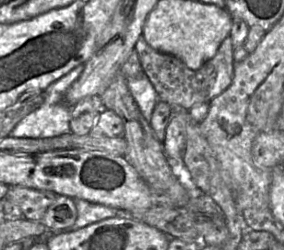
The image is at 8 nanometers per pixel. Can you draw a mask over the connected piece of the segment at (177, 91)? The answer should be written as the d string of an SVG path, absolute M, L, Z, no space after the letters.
M142 36L137 39L134 50L138 54L142 71L154 86L159 100L166 102L171 107L189 110L196 104L208 103L224 91L232 81L234 46L229 36L221 43L214 57L197 70L189 69L180 59L173 55L153 49Z

